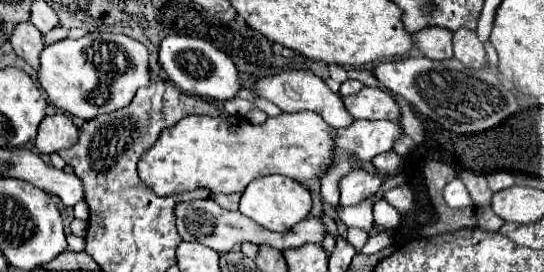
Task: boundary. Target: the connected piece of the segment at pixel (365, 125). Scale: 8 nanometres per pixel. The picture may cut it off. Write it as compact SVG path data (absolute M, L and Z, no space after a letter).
M354 120L352 126L348 128L336 128L330 136L334 140L334 162L320 174L320 190L322 190L322 200L338 206L338 182L344 178L350 170L362 168L360 162L370 162L374 156L384 154L392 150L394 142L400 138L400 124L398 122L388 122L388 120Z

